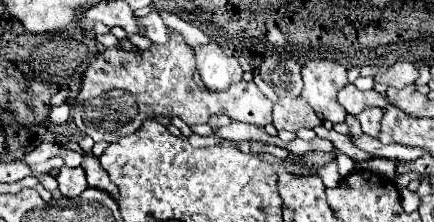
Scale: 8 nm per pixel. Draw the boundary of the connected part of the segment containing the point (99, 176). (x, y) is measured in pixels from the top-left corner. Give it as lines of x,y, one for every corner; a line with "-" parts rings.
85,156
83,164
81,164
87,172
87,182
91,188
101,188
105,192
109,192
109,196
113,196
117,200
117,186
109,180
107,172
101,168
99,160
95,156

